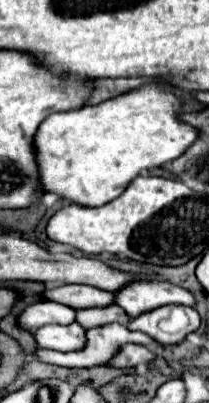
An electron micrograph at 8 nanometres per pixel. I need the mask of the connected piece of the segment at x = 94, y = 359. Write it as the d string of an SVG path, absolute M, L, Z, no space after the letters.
M121 324L99 326L87 330L85 350L77 352L57 352L57 350L39 350L37 358L57 366L69 368L91 368L91 366L107 366L109 358L113 358L125 344L141 344L141 346L159 346L145 332L133 332Z

